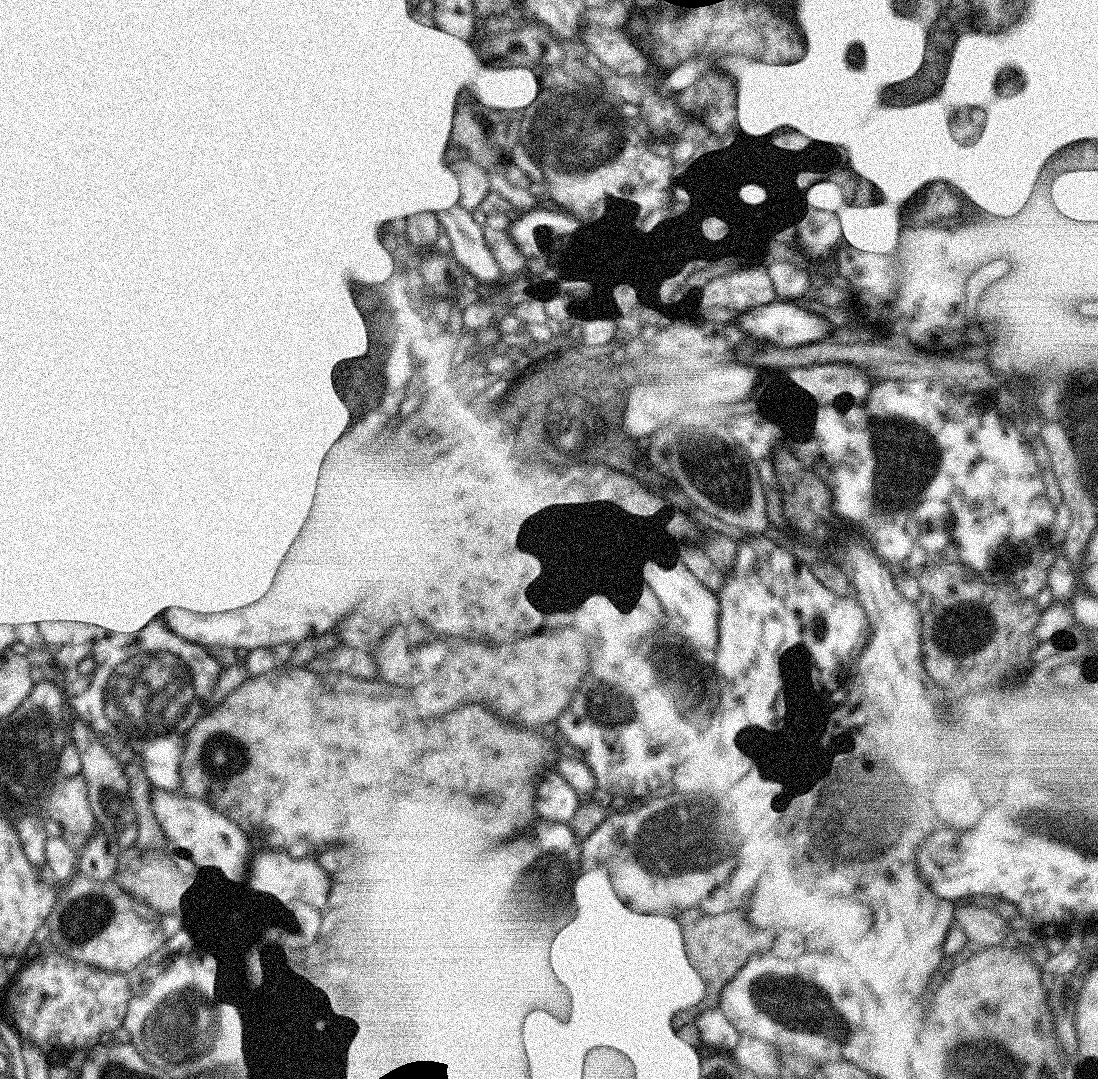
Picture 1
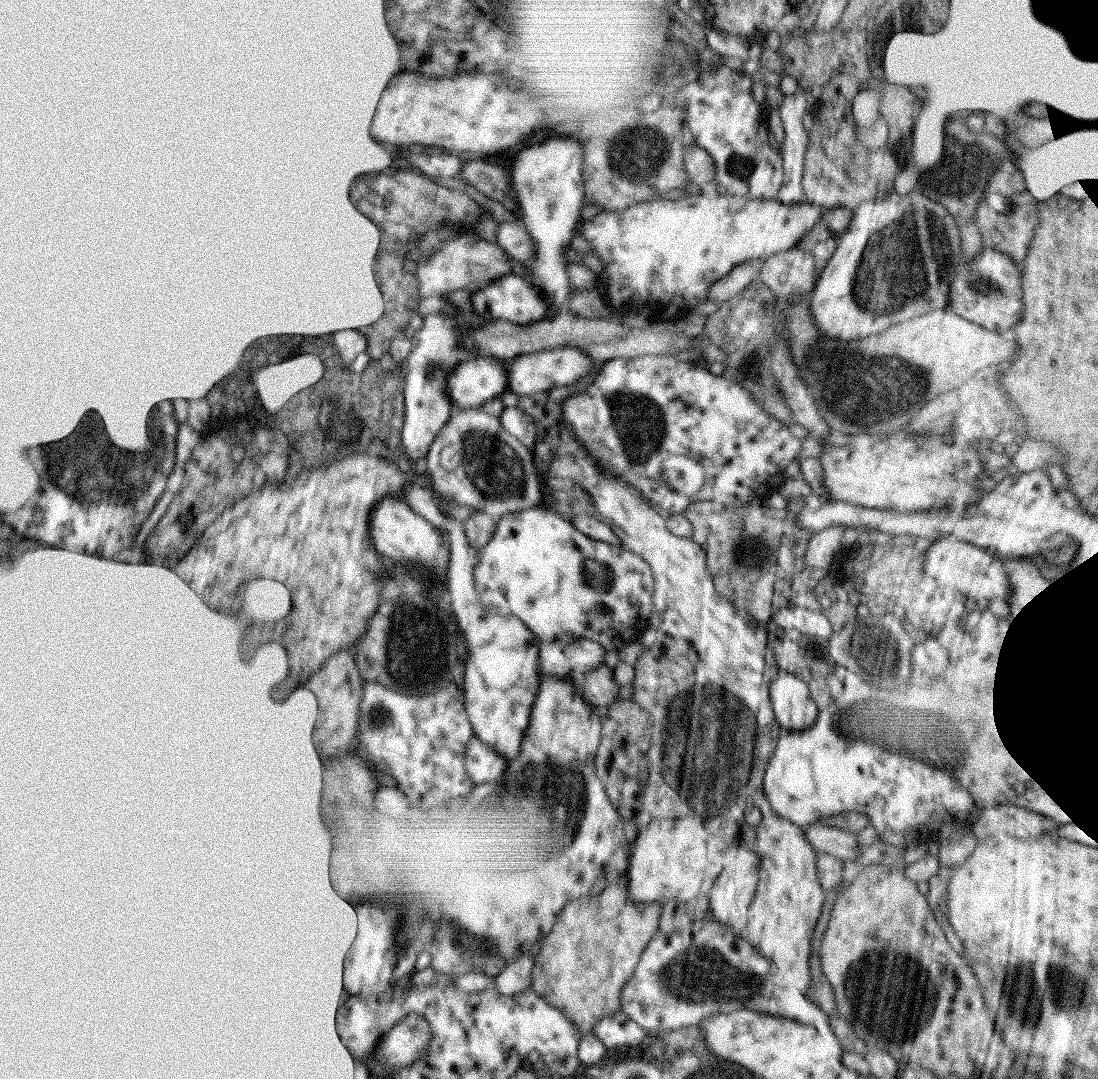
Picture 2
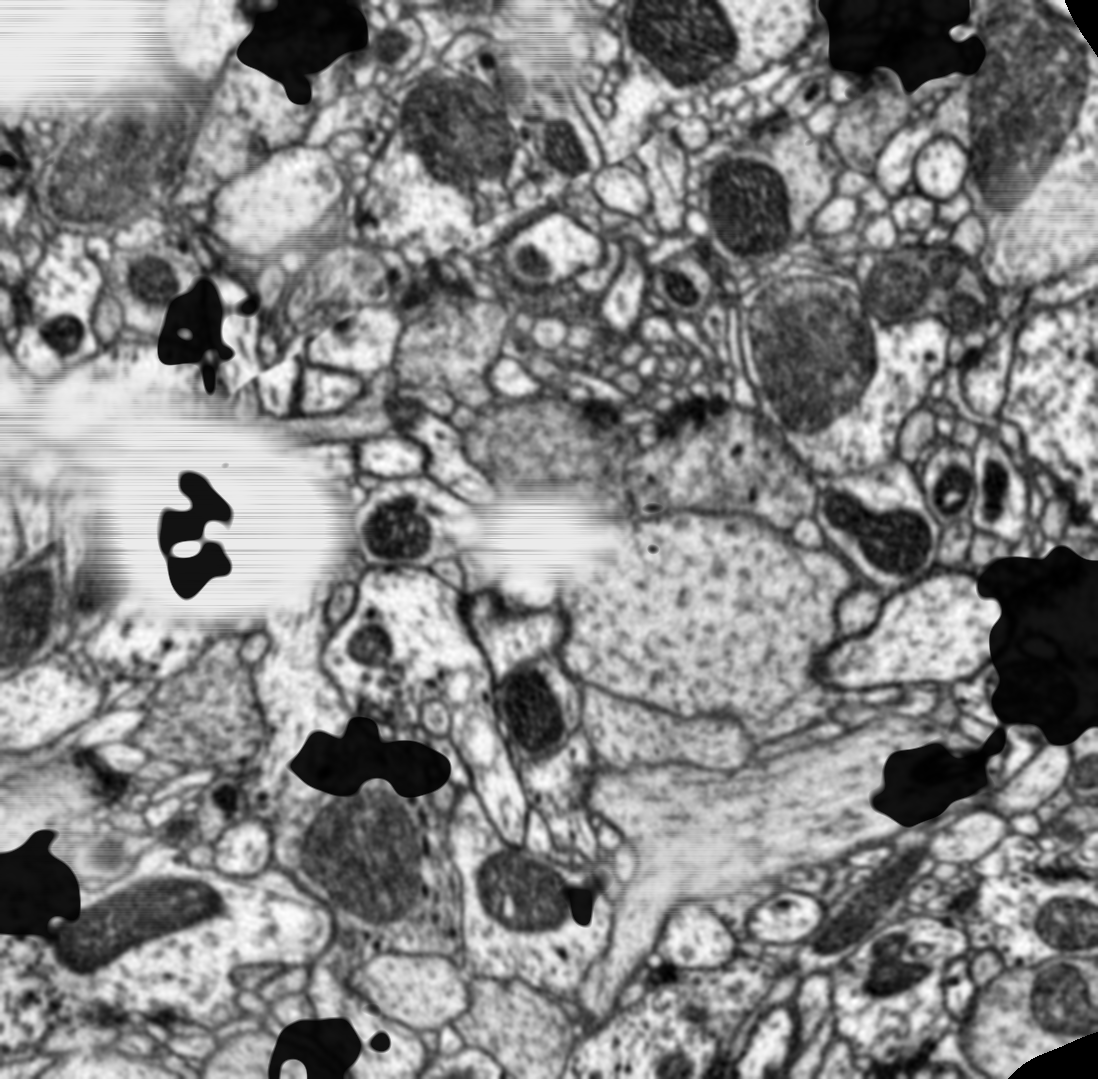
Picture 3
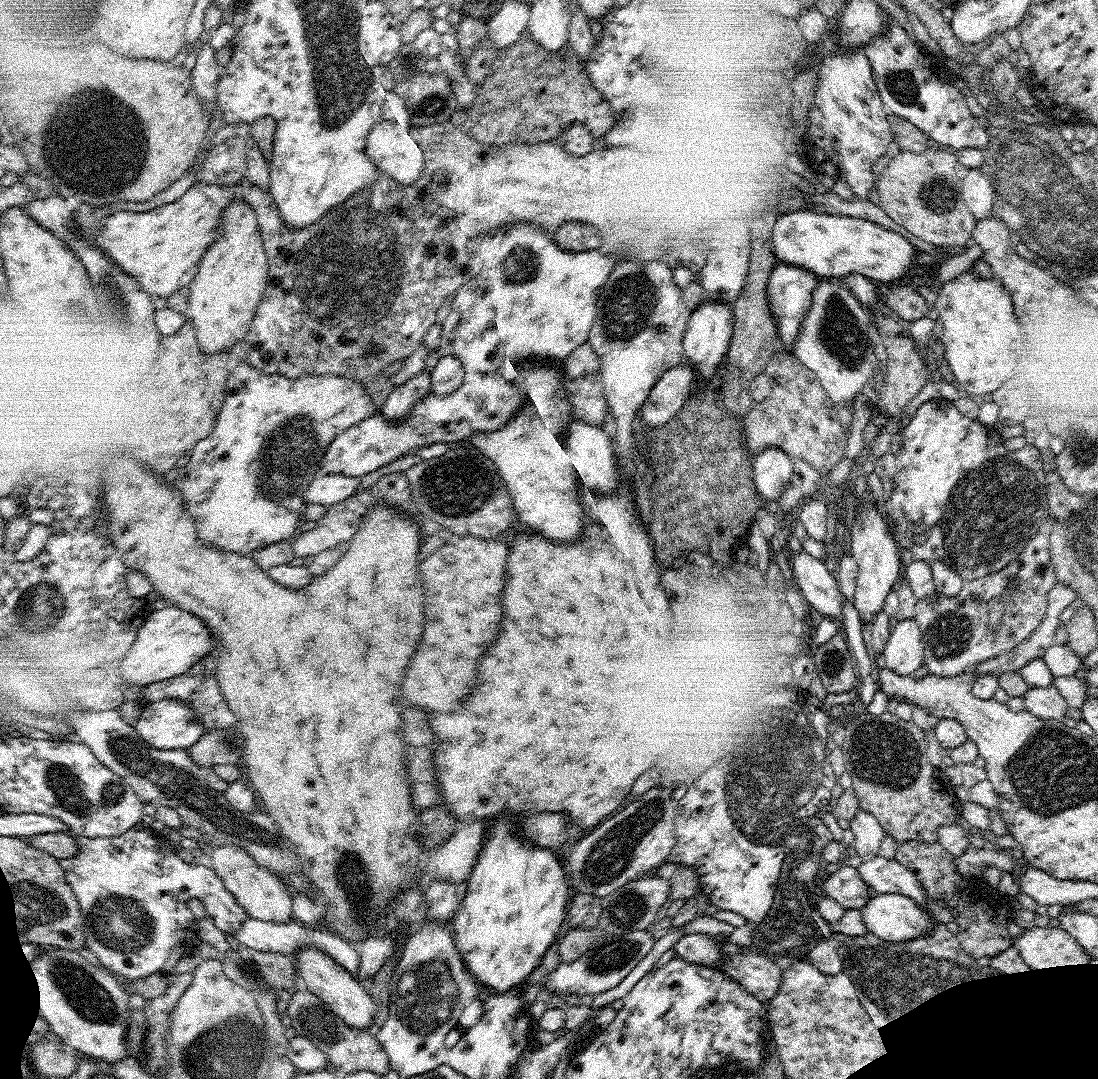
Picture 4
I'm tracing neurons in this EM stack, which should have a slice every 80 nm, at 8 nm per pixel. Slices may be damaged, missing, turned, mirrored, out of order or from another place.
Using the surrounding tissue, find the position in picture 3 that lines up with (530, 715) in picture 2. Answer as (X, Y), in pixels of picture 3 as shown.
(487, 804)

